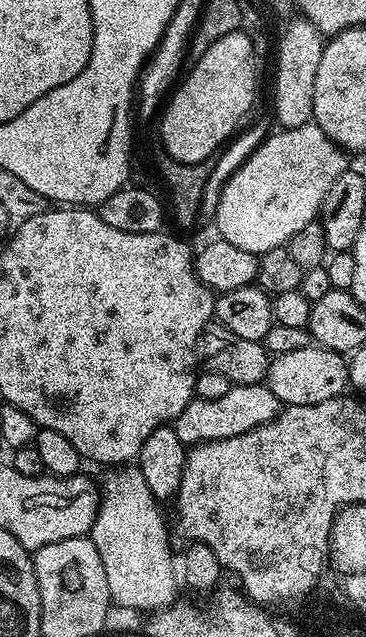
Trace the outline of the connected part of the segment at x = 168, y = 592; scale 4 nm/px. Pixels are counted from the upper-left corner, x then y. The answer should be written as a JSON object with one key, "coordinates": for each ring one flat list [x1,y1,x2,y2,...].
{"coordinates":[[119,468,108,474,111,475,101,482,99,511,89,537,101,556,101,564,105,564,105,580,109,580,111,601,116,607,124,606,127,610,164,610,176,601,179,582,175,579,177,562,171,559,171,542,167,539,167,526,159,511,162,510,160,503,149,492,149,484,145,484,145,476,141,476,138,468]]}

